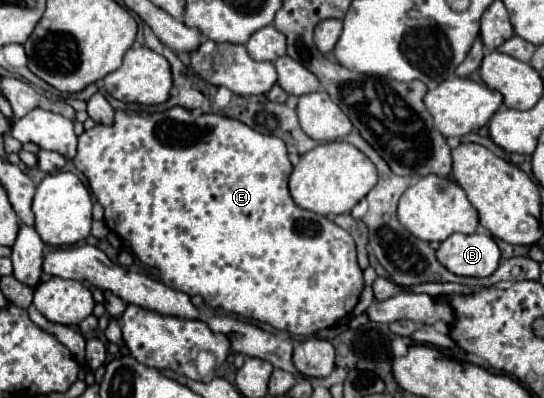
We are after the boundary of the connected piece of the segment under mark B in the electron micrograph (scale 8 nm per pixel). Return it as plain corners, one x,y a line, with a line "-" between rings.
451,234
437,248
437,260
457,276
491,276
501,250
489,234

